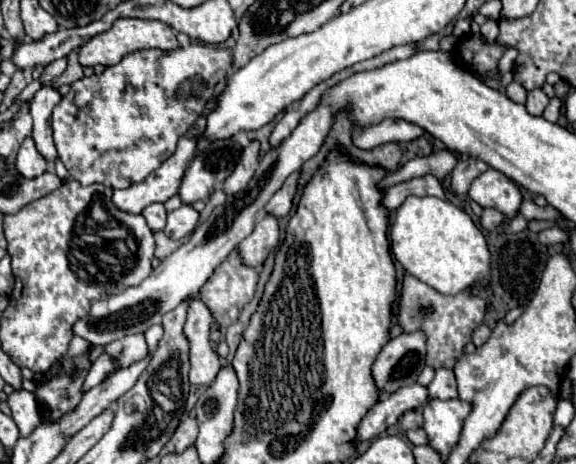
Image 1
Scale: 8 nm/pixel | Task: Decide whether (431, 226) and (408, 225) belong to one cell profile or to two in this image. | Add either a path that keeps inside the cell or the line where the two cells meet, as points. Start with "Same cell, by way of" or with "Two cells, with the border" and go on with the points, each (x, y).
Same cell, by way of (419, 228)

